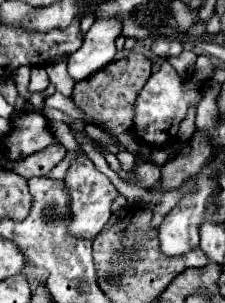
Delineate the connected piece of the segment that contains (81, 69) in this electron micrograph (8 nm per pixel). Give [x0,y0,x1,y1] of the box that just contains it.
[68,18,122,82]

